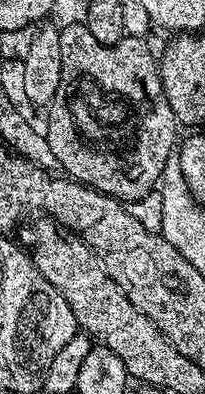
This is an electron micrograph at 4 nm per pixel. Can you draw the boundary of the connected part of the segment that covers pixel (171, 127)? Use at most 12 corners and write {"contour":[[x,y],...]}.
{"contour":[[62,25],[43,133],[68,177],[133,204],[179,125],[144,37]]}

